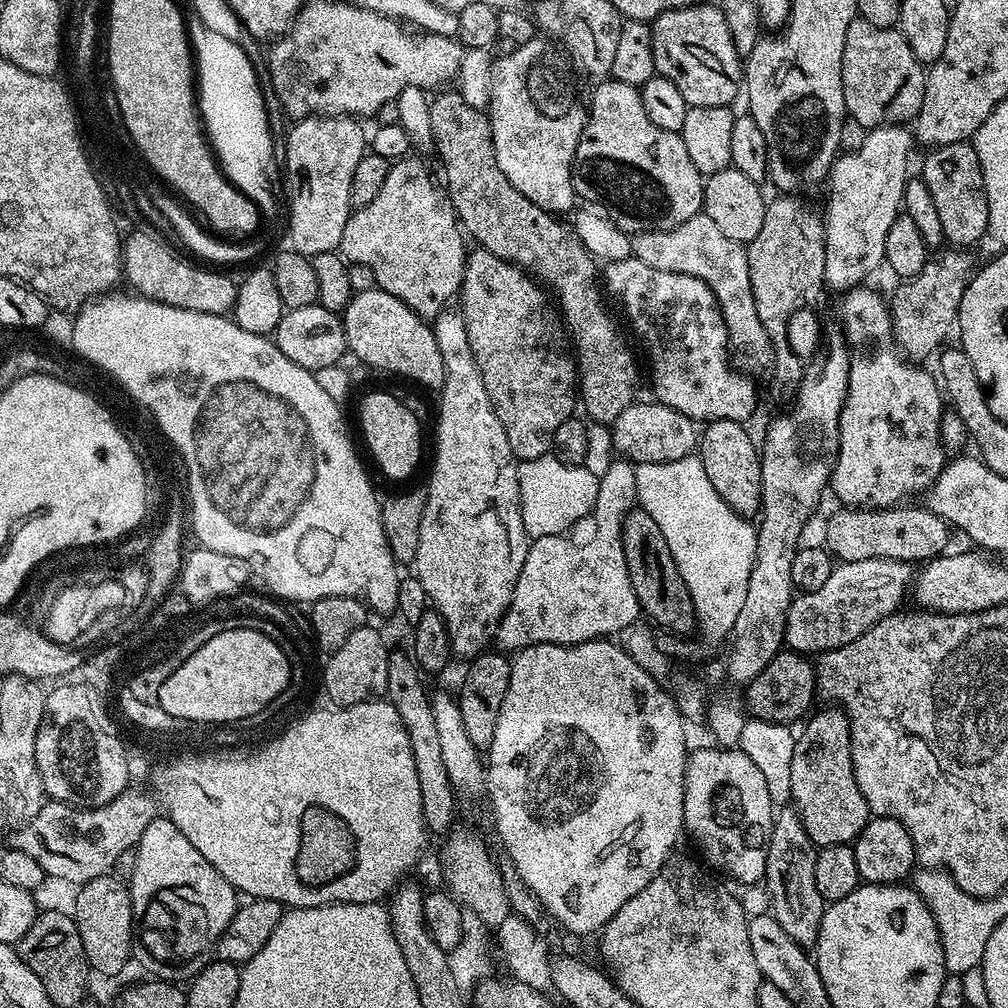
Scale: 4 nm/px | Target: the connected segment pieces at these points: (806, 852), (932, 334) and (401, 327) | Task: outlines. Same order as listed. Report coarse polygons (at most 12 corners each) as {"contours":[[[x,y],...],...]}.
{"contours":[[[791,806],[775,813],[763,887],[770,914],[801,948],[826,901],[817,845]],[[952,248],[890,296],[909,359],[945,343],[974,267]],[[374,287],[342,313],[369,369],[433,390],[444,362],[433,325]]]}

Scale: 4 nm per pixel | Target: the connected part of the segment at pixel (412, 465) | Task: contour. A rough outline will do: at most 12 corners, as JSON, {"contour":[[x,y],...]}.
{"contour":[[372,392],[360,432],[376,464],[404,480],[420,464],[421,421]]}

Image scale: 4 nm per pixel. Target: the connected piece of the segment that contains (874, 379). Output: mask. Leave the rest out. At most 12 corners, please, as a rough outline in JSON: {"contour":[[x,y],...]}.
{"contour":[[856,356],[830,492],[890,508],[946,463],[937,377]]}

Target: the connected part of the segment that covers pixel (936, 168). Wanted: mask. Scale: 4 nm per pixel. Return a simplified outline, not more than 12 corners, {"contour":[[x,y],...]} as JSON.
{"contour":[[975,143],[925,156],[945,241],[988,236],[988,195]]}

